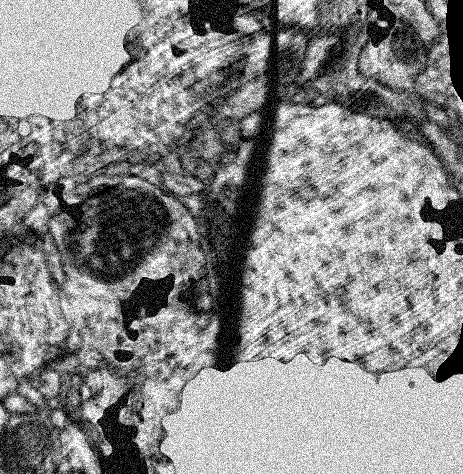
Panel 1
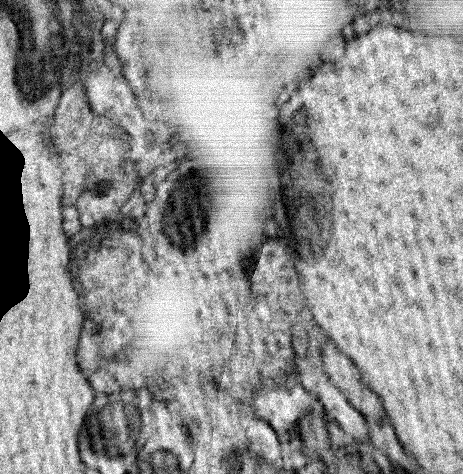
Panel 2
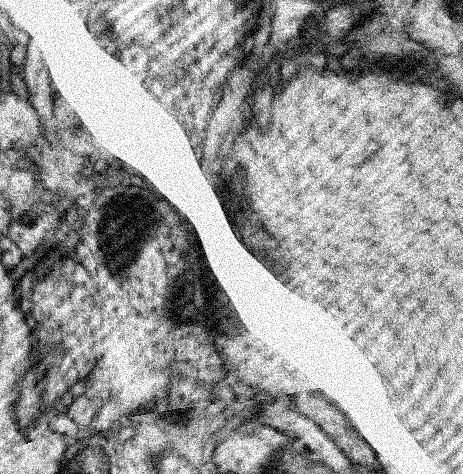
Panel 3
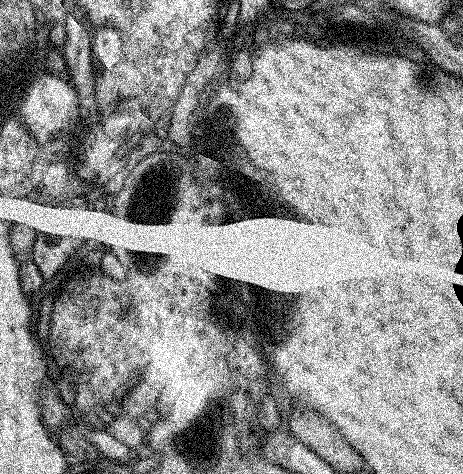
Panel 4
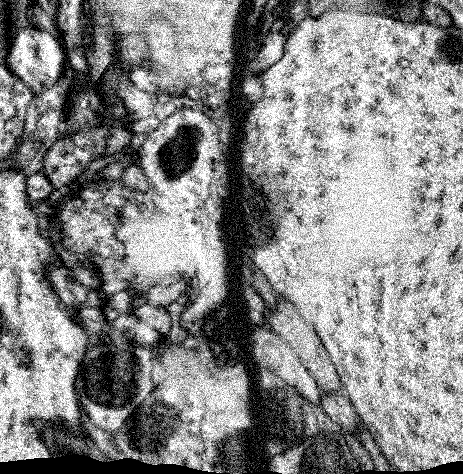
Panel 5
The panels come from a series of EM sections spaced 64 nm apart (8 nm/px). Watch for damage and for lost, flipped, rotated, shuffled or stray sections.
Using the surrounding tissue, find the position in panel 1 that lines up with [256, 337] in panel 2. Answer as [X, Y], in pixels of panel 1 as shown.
[160, 405]

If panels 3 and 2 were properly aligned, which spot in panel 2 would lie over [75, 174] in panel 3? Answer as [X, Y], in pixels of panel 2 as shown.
[162, 144]

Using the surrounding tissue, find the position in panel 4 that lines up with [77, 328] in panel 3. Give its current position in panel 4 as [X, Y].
[105, 346]

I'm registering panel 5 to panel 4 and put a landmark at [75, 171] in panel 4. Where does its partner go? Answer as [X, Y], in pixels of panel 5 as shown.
[101, 102]

